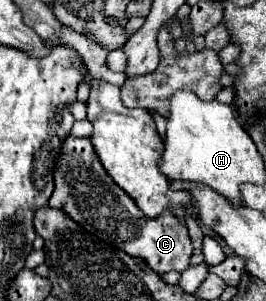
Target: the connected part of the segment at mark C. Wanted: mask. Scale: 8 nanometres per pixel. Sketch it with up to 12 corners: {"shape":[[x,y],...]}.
{"shape":[[68,136],[48,206],[146,260],[184,272],[192,242],[170,210],[144,216],[90,138]]}

